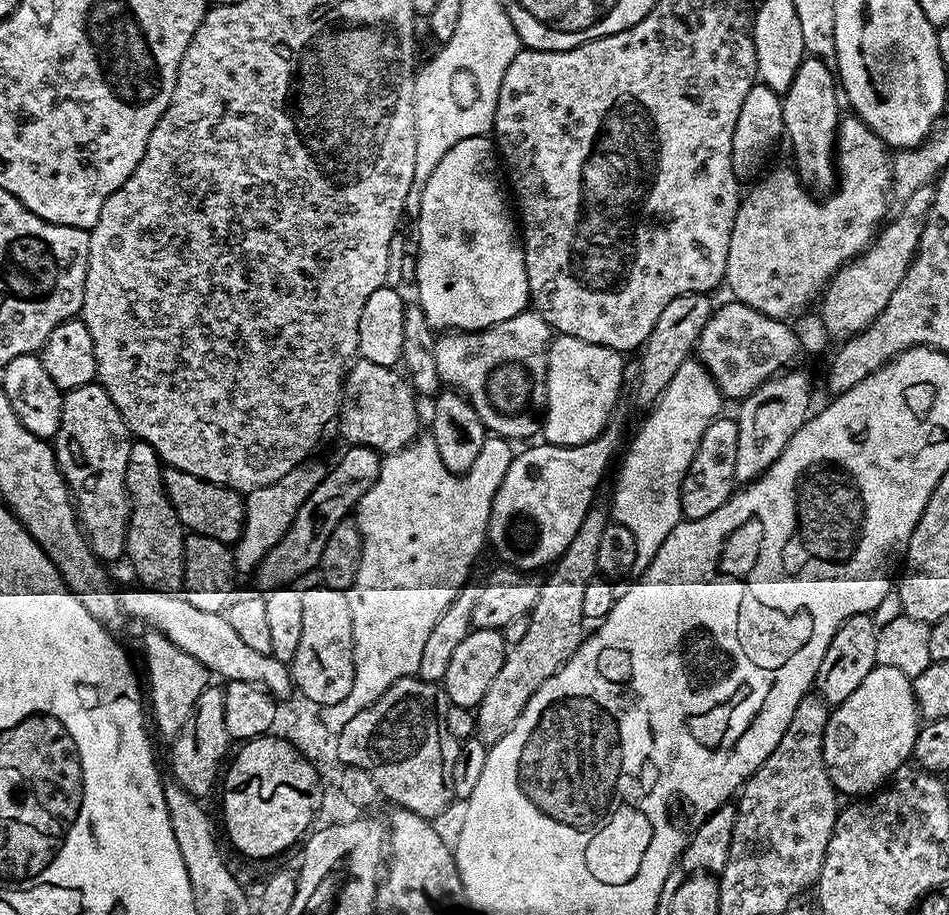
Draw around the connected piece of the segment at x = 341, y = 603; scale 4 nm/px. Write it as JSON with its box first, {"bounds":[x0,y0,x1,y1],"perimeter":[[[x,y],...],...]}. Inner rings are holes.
{"bounds":[294,582,352,702],"perimeter":[[[313,582],[309,588],[303,589],[303,593],[306,615],[302,621],[302,638],[294,653],[298,682],[316,702],[341,700],[352,686],[352,607],[347,595],[334,590],[334,586]]]}

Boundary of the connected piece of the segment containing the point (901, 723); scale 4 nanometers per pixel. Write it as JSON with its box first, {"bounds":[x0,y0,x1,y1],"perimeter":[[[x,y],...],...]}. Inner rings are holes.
{"bounds":[824,667,917,798],"perimeter":[[[876,667],[866,678],[866,686],[846,706],[835,709],[824,726],[824,761],[841,797],[871,798],[887,788],[909,759],[917,731],[909,681],[897,669]]]}

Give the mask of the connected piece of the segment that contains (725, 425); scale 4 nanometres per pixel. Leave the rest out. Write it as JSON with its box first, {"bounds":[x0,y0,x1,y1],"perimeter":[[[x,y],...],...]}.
{"bounds":[680,418,742,520],"perimeter":[[[721,418],[706,430],[706,438],[702,438],[702,446],[698,446],[698,454],[690,458],[690,466],[686,466],[686,474],[682,476],[680,487],[680,514],[684,520],[697,520],[714,506],[722,504],[726,494],[742,476],[740,455],[738,454],[738,423],[735,419]]]}

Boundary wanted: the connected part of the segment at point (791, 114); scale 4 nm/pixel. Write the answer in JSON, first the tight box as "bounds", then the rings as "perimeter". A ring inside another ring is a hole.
{"bounds":[782,56,840,196],"perimeter":[[[811,56],[805,57],[782,98],[784,131],[792,146],[795,171],[800,180],[820,196],[831,193],[836,186],[835,147],[840,121],[838,98],[833,69],[821,59]]]}

